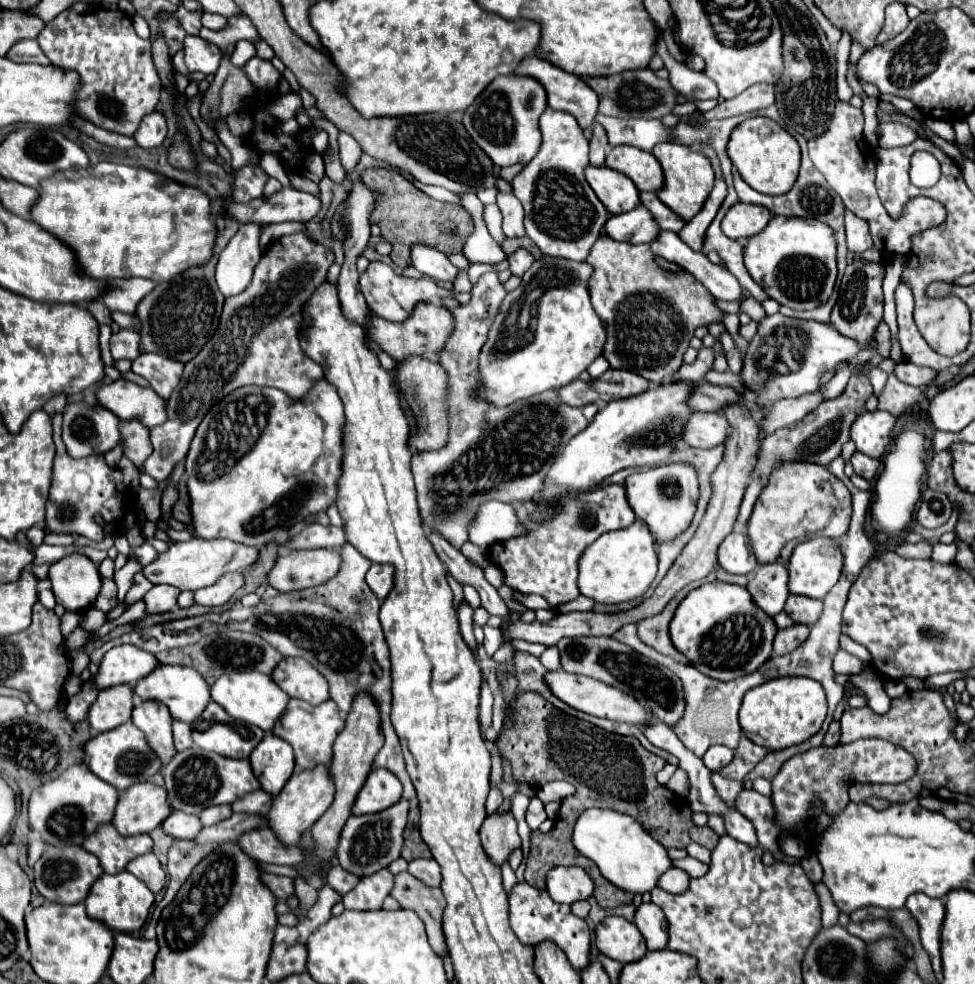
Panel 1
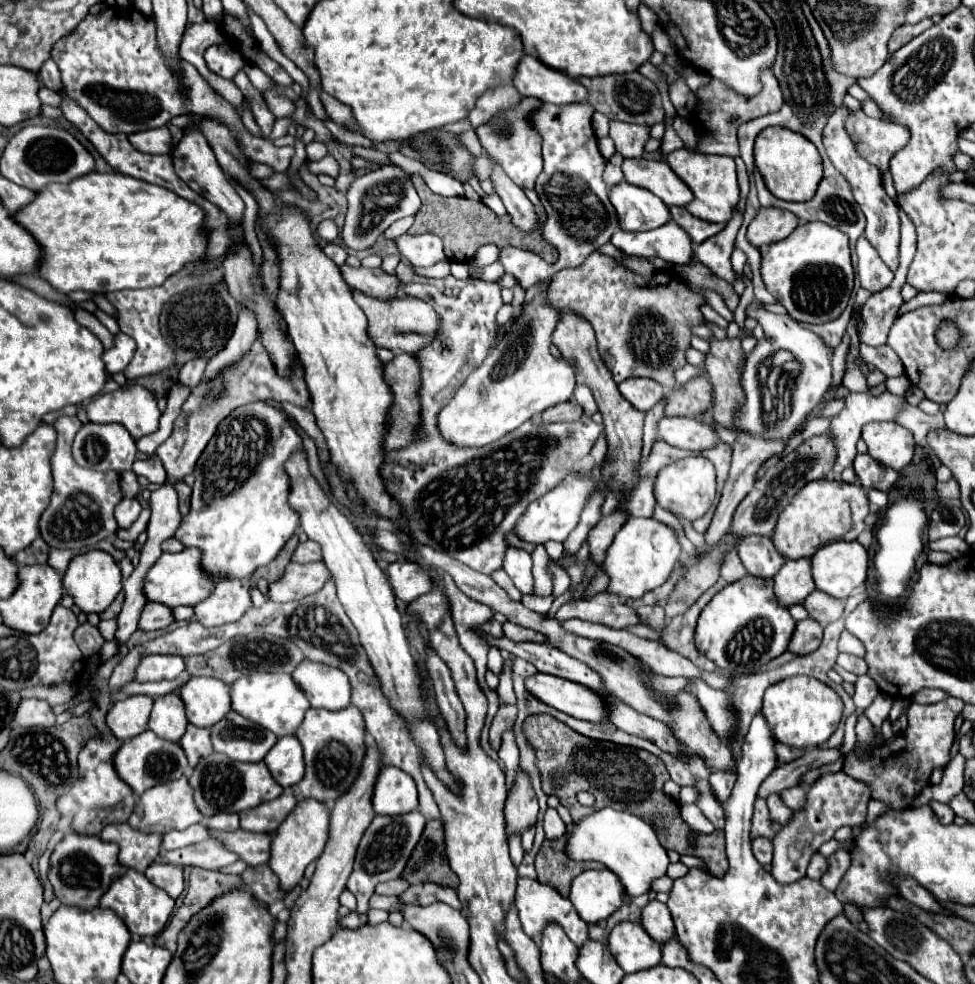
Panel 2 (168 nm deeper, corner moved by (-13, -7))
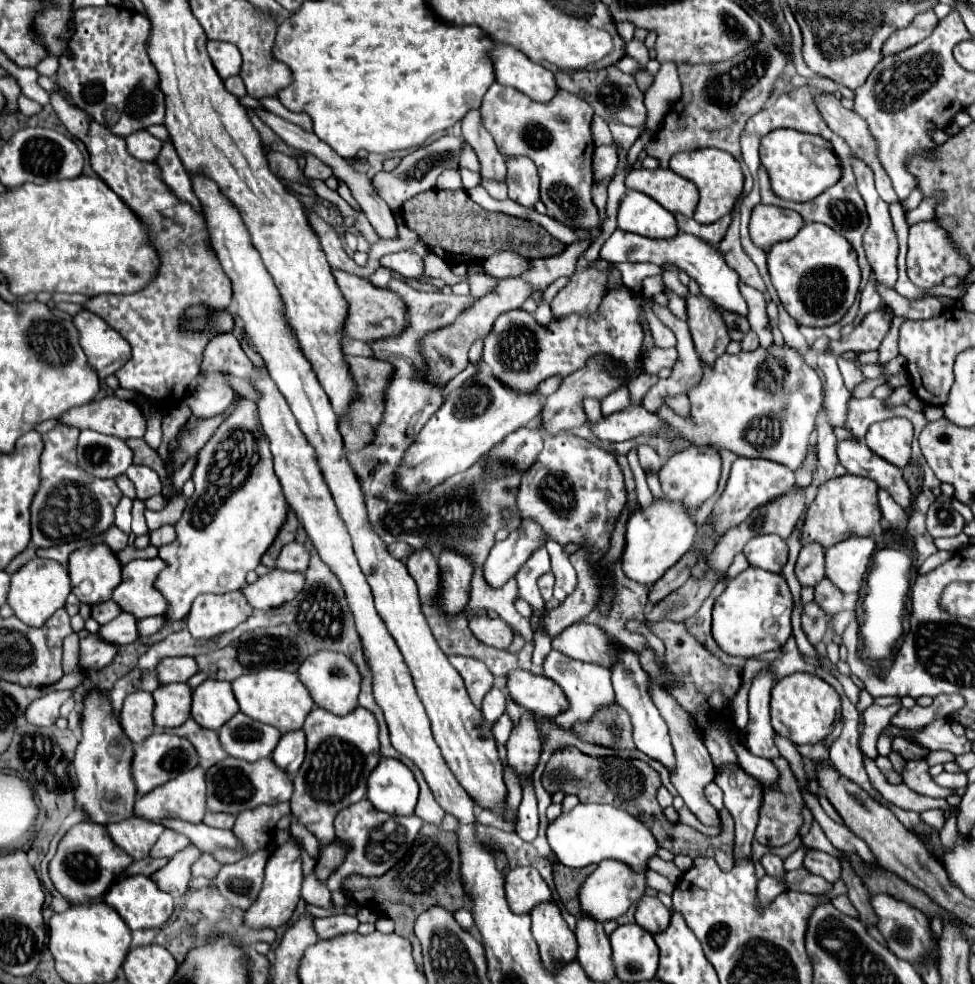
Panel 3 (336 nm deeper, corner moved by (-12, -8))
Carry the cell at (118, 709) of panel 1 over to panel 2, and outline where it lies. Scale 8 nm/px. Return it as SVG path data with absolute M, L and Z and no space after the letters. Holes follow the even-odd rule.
M132 695L114 703L114 707L106 715L106 723L116 739L128 741L146 731L150 711L152 711L150 695Z

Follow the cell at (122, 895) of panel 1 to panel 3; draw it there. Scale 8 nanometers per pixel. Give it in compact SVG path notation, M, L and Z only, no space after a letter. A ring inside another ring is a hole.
M129 876L129 878L117 880L105 892L103 900L119 912L119 916L125 920L125 924L131 930L161 928L173 914L173 898L167 892L163 892L149 876Z

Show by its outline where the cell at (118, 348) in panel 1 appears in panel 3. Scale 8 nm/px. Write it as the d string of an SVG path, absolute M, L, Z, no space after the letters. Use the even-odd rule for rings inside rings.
M87 308L73 316L73 324L81 334L81 346L89 358L89 366L101 380L115 374L115 370L131 356L131 346L123 342L123 336Z

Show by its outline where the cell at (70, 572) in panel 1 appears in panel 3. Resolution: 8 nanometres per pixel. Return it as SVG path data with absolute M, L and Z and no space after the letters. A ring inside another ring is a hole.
M105 544L83 546L69 556L69 576L71 576L73 594L83 604L93 606L93 604L109 600L115 586L119 586L119 582L121 582L121 562L117 560L115 552L111 552L109 546L105 546Z

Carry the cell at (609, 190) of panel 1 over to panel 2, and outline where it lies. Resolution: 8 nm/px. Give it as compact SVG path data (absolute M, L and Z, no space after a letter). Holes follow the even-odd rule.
M626 181L610 187L610 201L616 207L624 231L648 231L670 219L668 207L658 197L652 197L646 189L628 185Z

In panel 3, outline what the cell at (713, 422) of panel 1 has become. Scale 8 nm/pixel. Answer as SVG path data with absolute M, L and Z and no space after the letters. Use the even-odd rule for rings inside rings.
M631 404L621 412L603 416L601 420L593 422L591 434L601 442L623 442L637 436L659 434L661 428L665 428L665 424L655 414L643 410L639 404Z

